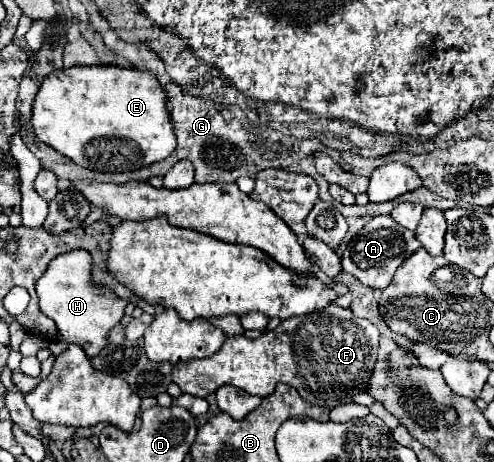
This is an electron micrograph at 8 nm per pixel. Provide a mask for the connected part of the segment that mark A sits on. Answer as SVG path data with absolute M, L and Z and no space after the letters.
M379 215L375 219L371 219L349 243L347 249L341 255L343 261L343 271L355 275L363 285L371 287L371 289L385 289L397 267L417 249L421 247L421 243L417 241L413 231L403 229L401 225L397 225L395 221L391 221L389 215Z

